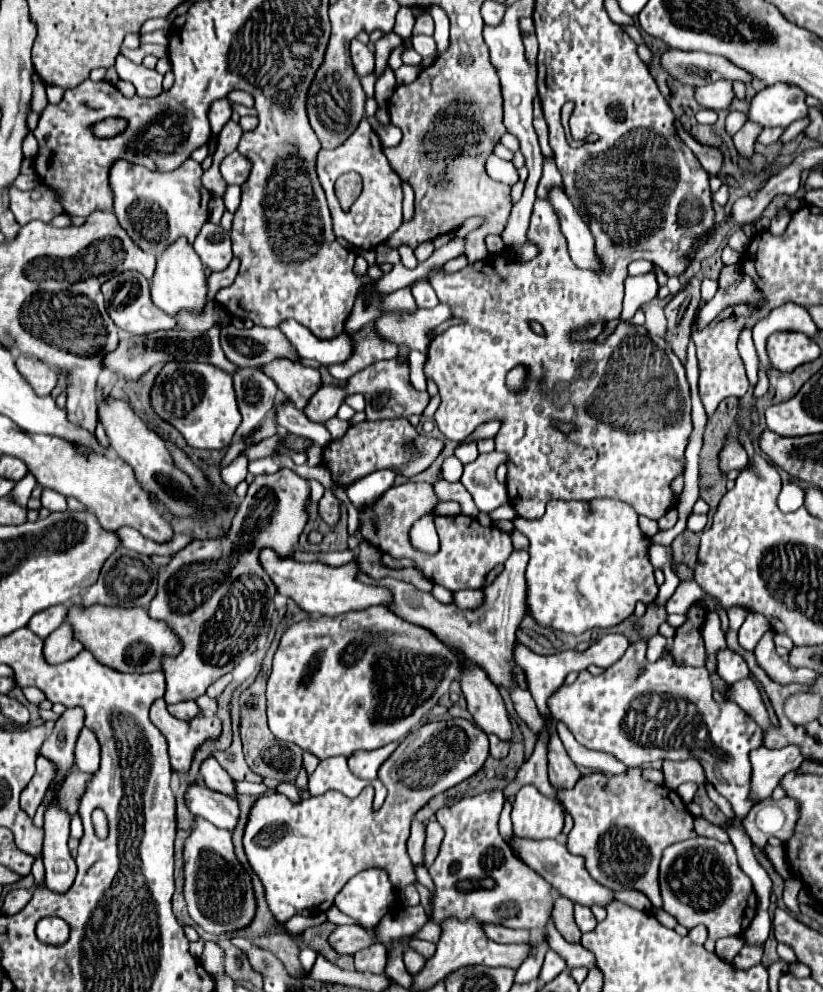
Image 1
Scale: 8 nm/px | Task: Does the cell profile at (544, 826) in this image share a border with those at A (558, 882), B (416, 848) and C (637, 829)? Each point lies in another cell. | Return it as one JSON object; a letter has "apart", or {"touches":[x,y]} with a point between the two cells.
{"A":{"touches":[534,839]},"B":"apart","C":{"touches":[560,803]}}

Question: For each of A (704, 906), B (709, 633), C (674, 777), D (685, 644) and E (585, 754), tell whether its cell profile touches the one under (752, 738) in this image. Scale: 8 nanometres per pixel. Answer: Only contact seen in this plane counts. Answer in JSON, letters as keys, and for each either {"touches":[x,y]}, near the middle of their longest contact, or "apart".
{"A":{"touches":[743,869]},"B":{"touches":[708,670]},"C":{"touches":[693,758]},"D":{"touches":[682,663]},"E":{"touches":[590,748]}}

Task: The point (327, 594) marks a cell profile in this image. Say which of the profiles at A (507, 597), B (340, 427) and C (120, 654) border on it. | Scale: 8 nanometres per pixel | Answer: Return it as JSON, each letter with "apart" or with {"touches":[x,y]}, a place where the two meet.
{"A":{"touches":[390,589]},"B":"apart","C":"apart"}

